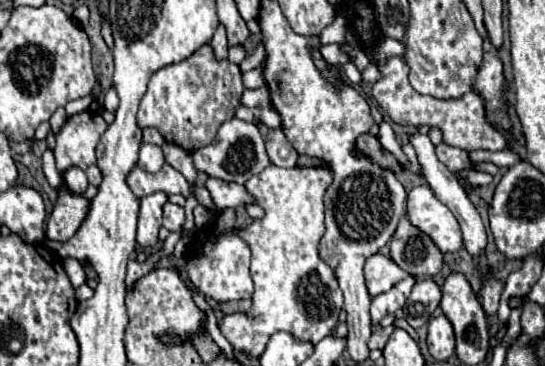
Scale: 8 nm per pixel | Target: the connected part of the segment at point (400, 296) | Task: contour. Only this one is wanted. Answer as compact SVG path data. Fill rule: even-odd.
M408 275L404 281L394 285L390 291L380 293L378 297L372 299L372 309L370 309L372 325L378 325L384 315L402 309L406 299L408 299L408 295L410 295L410 291L412 291L412 287L414 287L414 283L416 283L416 277Z

